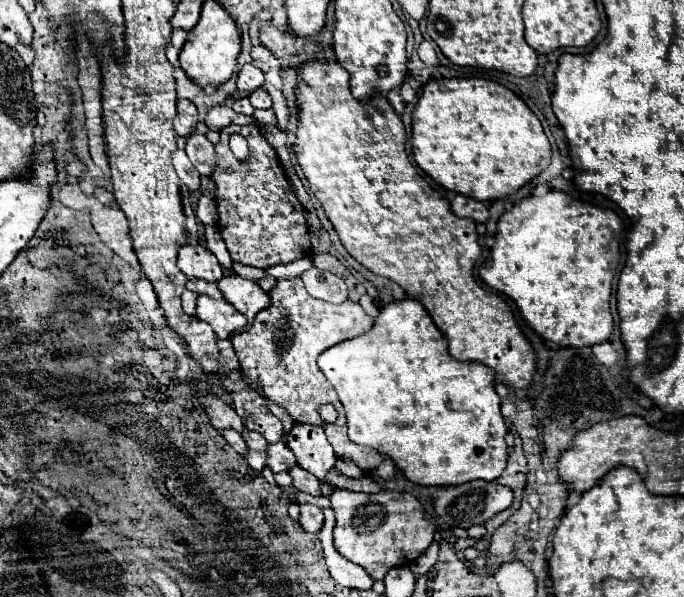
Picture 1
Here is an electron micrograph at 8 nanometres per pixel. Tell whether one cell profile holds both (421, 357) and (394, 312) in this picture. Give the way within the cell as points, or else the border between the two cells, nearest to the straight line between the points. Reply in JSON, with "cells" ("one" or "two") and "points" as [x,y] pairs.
{"cells":"one","points":[[408,334]]}

